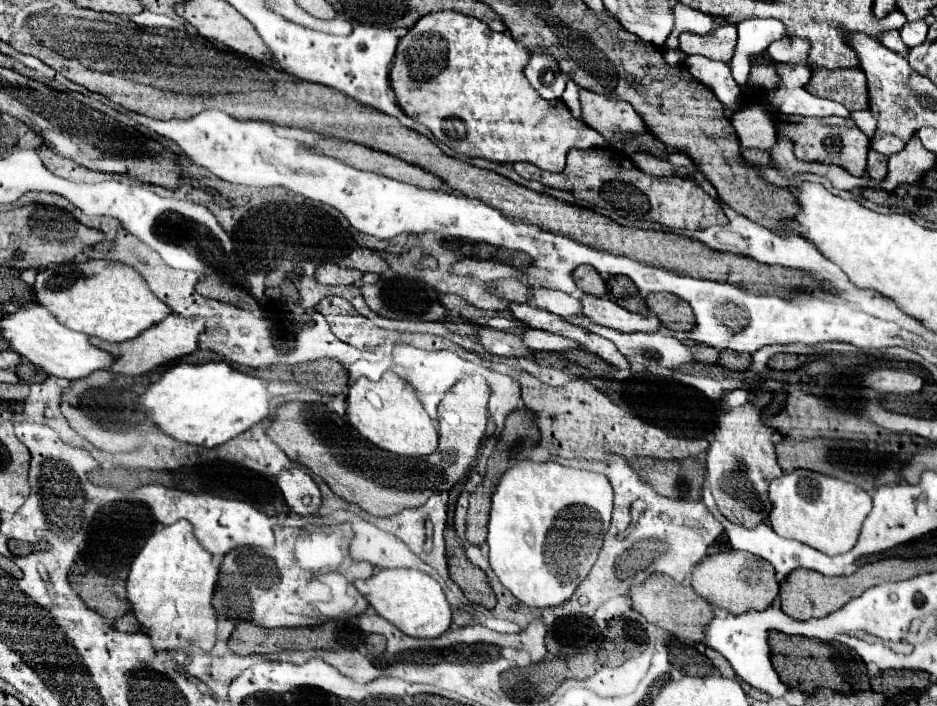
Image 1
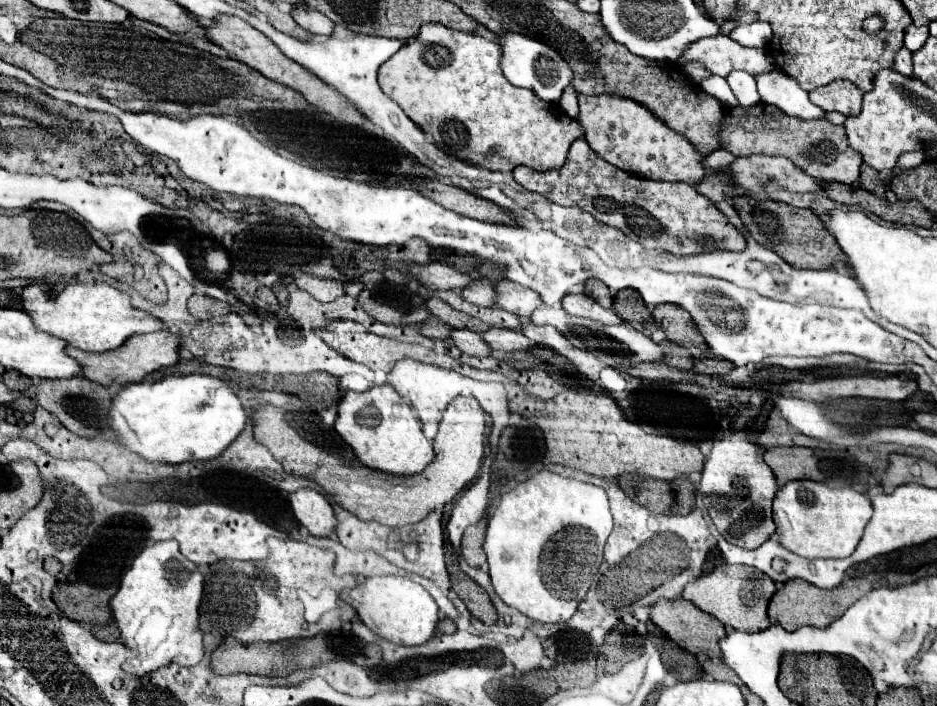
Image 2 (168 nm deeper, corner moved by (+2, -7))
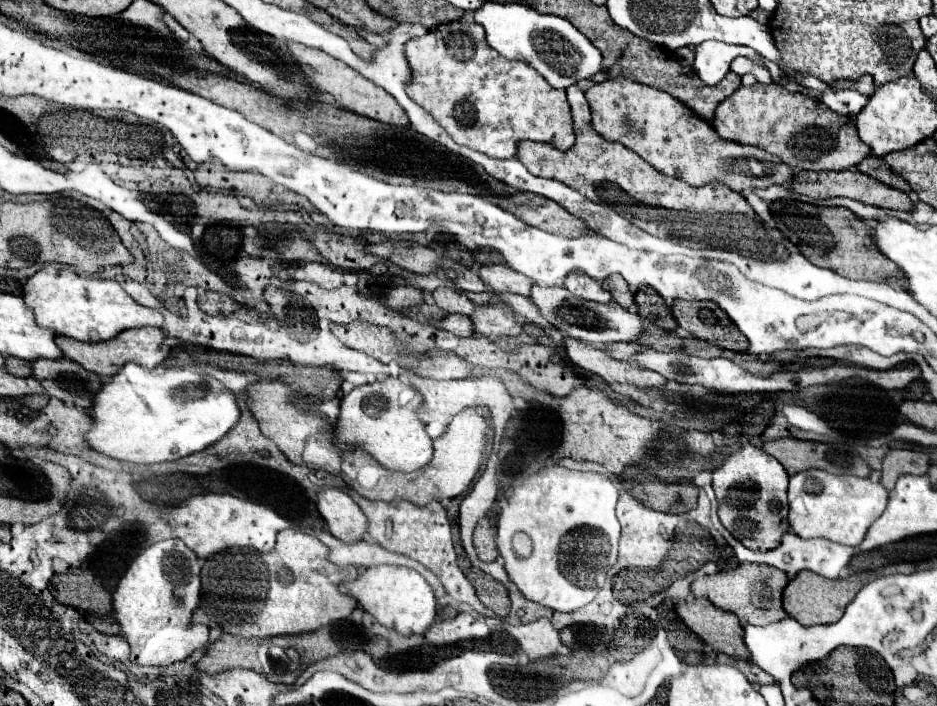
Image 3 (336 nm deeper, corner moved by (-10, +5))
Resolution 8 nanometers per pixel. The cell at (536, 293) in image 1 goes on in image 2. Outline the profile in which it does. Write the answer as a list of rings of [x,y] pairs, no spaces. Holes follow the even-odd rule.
[[[501,280],[499,284],[495,284],[495,290],[497,290],[495,304],[521,318],[529,318],[543,304],[537,292],[523,288],[519,284],[507,282],[507,280]]]

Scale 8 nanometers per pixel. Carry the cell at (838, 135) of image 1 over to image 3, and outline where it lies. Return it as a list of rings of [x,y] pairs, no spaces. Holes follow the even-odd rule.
[[[779,84],[741,86],[715,108],[713,120],[719,136],[775,154],[795,170],[847,170],[871,154],[871,148],[859,140],[851,116],[841,116],[803,94],[791,96]]]

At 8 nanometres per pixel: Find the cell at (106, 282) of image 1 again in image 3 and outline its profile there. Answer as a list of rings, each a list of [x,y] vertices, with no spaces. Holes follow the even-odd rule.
[[[43,266],[37,274],[33,274],[23,286],[23,300],[27,308],[31,308],[35,322],[43,328],[53,330],[55,334],[75,338],[79,342],[103,342],[109,336],[117,336],[119,332],[135,326],[161,326],[163,316],[153,310],[137,304],[115,280],[95,280],[83,278],[71,272],[69,268],[59,270],[55,266]]]

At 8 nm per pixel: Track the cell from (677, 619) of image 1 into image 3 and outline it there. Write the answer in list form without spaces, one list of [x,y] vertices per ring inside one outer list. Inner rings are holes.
[[[703,598],[679,604],[677,614],[703,642],[711,644],[719,652],[737,660],[751,660],[743,642],[743,628],[735,614],[723,612]]]

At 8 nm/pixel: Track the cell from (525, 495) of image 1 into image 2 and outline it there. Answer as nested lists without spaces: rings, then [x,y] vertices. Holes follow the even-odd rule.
[[[549,470],[533,474],[501,498],[487,524],[483,548],[495,592],[507,606],[537,622],[567,622],[575,614],[603,562],[603,546],[611,530],[613,516],[609,510],[607,492],[603,488],[573,478],[563,478]]]

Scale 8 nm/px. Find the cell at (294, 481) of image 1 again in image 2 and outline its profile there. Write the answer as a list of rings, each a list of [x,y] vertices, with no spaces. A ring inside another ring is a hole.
[[[299,488],[289,494],[289,504],[295,518],[313,534],[313,536],[329,536],[335,528],[333,508],[323,494],[313,488]]]

